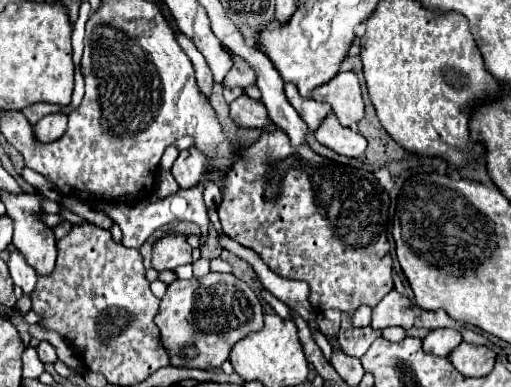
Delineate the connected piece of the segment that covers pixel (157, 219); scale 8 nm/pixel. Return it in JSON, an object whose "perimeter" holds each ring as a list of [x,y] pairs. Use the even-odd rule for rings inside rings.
{"perimeter":[[[208,170],[204,172],[204,176],[202,176],[202,180],[200,180],[200,184],[196,188],[188,188],[188,190],[192,190],[192,192],[188,192],[188,196],[184,192],[184,198],[180,196],[180,192],[176,192],[176,194],[170,194],[164,200],[158,200],[154,204],[146,204],[146,202],[136,202],[136,204],[108,204],[108,202],[98,202],[98,204],[90,204],[90,208],[106,214],[108,218],[112,218],[114,224],[120,226],[120,230],[124,234],[122,244],[128,246],[128,248],[136,248],[138,250],[156,228],[160,228],[164,224],[170,224],[174,220],[192,220],[192,222],[196,222],[202,232],[202,236],[200,236],[200,246],[202,246],[208,236],[209,224],[208,214],[206,214],[206,204],[204,204],[204,198],[202,198],[206,182],[208,182]]]}

